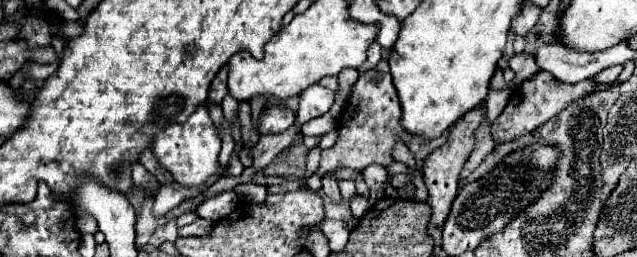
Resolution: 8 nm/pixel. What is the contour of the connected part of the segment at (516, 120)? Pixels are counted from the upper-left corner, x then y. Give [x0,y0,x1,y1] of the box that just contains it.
[491,72,597,144]

